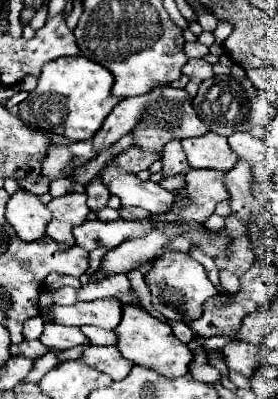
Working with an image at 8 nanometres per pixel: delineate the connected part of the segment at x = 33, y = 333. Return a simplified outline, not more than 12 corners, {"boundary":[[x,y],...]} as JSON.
{"boundary":[[41,316],[27,320],[23,335],[27,340],[39,339],[44,329]]}

